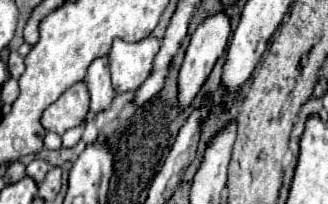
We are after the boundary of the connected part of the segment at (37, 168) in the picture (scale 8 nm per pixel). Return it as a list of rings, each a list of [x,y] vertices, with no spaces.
[[[35,159],[35,161],[31,161],[31,163],[27,165],[29,177],[33,177],[37,183],[43,181],[43,177],[45,177],[45,173],[47,173],[49,169],[51,169],[51,165],[49,165],[47,161],[43,161],[43,159]]]

